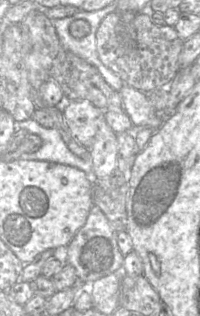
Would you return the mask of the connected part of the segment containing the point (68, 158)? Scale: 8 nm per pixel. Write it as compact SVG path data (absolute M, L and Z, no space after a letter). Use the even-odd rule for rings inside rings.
M34 118L17 122L16 129L21 128L30 134L36 134L42 139L41 148L29 154L24 154L20 159L41 160L69 165L80 169L87 175L92 175L92 162L90 159L81 159L74 155L64 143L56 128L45 128Z

